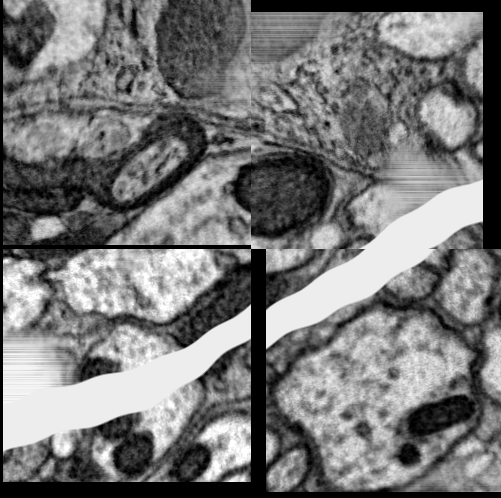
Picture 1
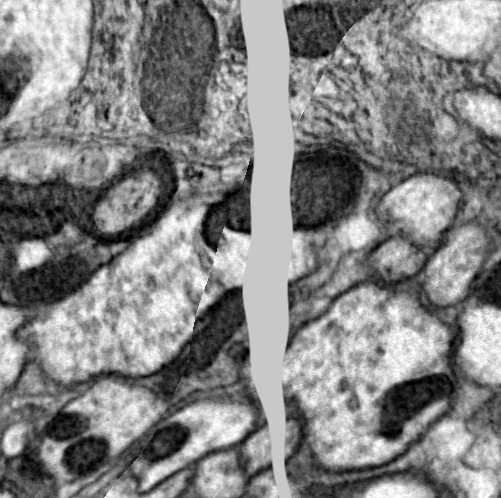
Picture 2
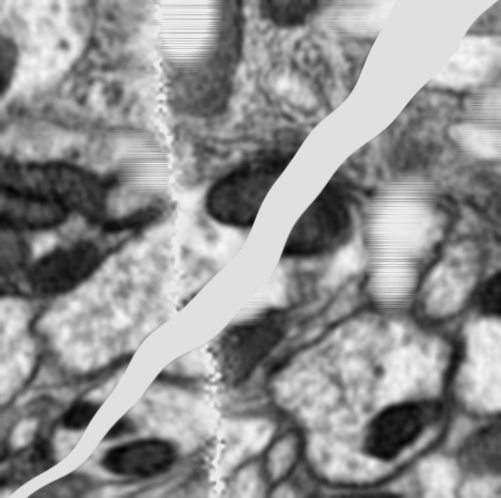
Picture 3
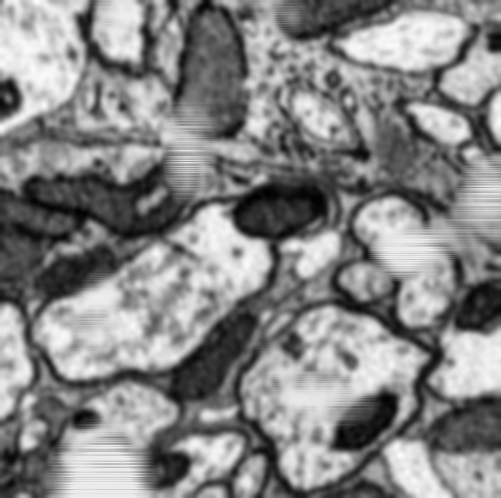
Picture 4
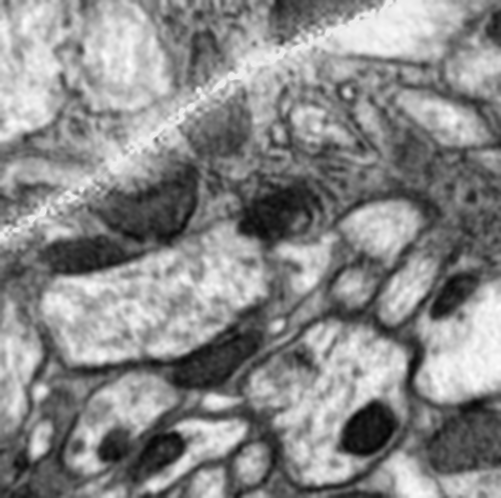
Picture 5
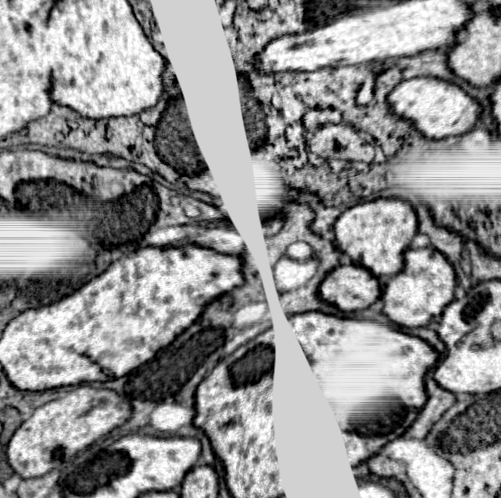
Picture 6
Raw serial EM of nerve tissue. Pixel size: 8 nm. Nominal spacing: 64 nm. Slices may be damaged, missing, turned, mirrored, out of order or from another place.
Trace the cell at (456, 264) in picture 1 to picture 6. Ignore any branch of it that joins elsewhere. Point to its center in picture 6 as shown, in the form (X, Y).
(414, 300)

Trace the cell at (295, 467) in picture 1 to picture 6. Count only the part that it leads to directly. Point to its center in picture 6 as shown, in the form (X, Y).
(201, 491)

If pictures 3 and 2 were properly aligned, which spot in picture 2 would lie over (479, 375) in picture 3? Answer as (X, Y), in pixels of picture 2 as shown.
(478, 357)

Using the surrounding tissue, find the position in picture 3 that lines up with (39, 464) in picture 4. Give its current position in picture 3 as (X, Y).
(25, 465)

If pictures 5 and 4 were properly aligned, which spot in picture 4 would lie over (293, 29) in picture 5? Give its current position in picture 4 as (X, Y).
(312, 18)

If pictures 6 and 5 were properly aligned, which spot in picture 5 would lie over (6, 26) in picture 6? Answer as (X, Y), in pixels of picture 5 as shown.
(6, 42)

